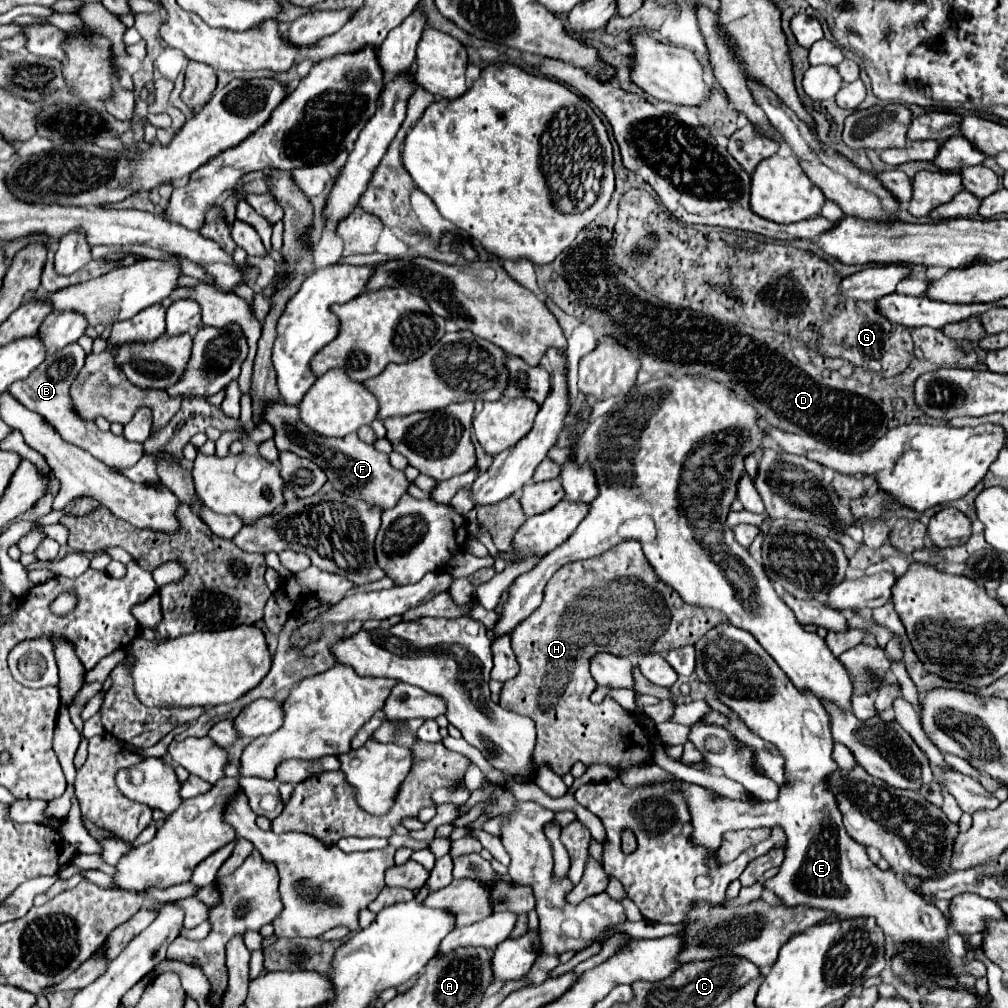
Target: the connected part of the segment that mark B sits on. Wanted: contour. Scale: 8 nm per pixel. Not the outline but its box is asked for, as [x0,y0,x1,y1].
[8,342,142,472]

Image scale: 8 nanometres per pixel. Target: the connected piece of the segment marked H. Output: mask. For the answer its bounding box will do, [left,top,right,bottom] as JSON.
[502,540,726,776]

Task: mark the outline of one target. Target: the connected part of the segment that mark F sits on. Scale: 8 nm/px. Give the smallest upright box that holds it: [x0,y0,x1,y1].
[264,402,412,510]

